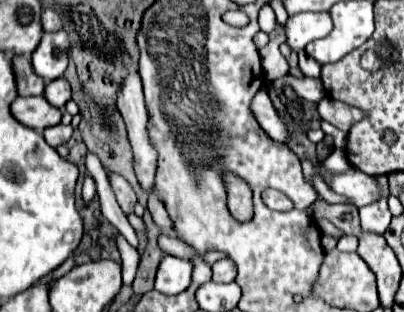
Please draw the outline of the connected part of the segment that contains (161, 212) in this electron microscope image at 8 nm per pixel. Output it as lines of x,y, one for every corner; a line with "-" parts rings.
148,196
148,210
150,210
150,214
152,214
154,222
162,228
162,232
164,232
164,234
168,234
168,236
172,236
172,232
174,232
172,220
170,220
170,216
166,214
164,204
162,204
156,196

